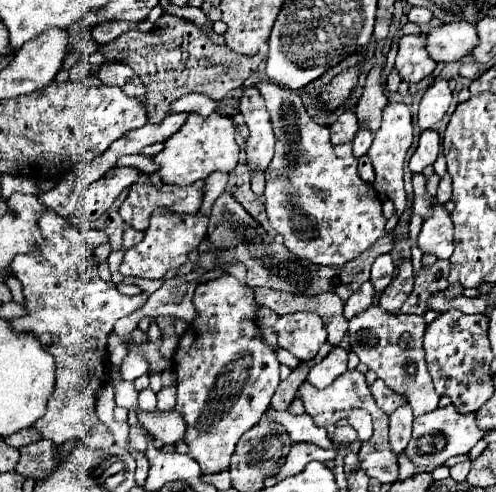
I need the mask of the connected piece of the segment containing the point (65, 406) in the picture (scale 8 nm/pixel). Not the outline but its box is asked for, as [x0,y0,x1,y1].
[8,210,148,450]

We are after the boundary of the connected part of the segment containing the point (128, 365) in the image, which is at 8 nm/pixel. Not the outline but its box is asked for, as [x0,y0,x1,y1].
[120,354,148,380]

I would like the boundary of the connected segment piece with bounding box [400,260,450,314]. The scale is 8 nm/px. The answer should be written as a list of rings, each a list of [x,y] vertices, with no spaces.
[[[438,260],[432,268],[422,270],[420,277],[415,278],[415,284],[410,298],[404,302],[400,312],[404,314],[424,314],[426,300],[432,292],[444,291],[448,288],[448,272],[450,272],[450,262],[448,260]]]

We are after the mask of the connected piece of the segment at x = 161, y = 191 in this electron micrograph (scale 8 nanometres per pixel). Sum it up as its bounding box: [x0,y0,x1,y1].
[120,174,204,230]

